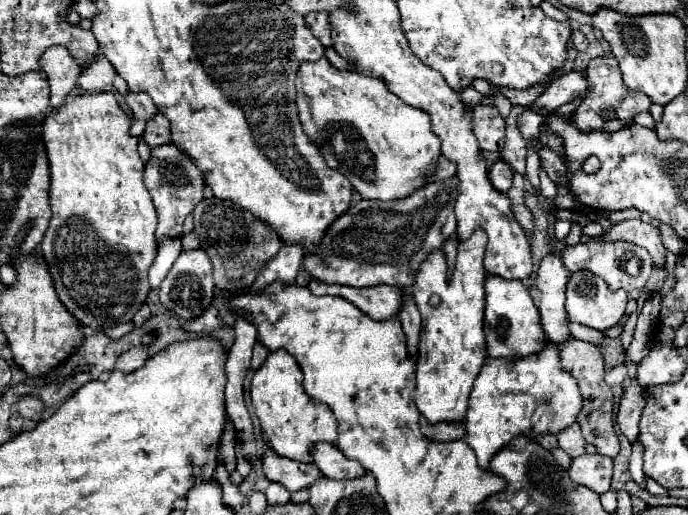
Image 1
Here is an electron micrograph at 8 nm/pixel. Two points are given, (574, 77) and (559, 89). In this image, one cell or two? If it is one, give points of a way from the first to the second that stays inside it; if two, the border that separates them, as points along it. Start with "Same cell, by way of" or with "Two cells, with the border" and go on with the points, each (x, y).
Same cell, by way of (560, 88)

